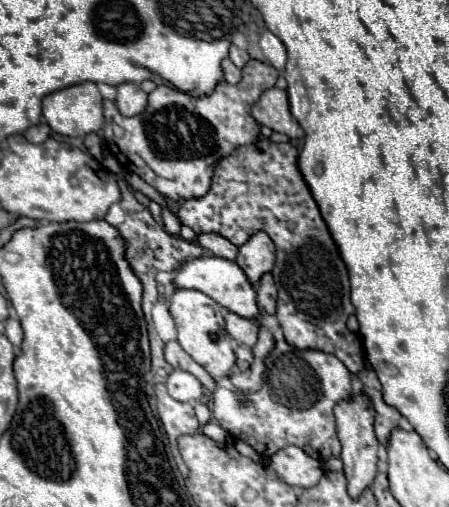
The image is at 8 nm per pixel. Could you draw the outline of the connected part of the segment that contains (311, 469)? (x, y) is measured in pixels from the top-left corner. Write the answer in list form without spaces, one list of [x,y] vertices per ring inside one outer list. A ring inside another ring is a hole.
[[[286,447],[272,455],[270,467],[278,473],[284,483],[300,489],[310,489],[318,485],[320,477],[324,475],[322,463],[312,459],[298,447]]]

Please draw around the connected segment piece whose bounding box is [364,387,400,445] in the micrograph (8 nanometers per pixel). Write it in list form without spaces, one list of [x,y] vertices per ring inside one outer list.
[[[364,387],[364,395],[370,399],[370,405],[372,405],[374,413],[376,413],[376,417],[374,417],[374,433],[378,437],[378,441],[382,445],[386,445],[388,443],[388,437],[390,437],[390,431],[394,427],[398,427],[400,411],[394,409],[394,407],[390,407],[390,405],[386,405],[382,401],[382,393],[376,391],[376,389]]]

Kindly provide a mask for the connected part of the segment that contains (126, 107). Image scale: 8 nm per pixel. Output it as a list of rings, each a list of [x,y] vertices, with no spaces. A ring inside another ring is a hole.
[[[122,83],[118,85],[116,107],[122,115],[140,115],[148,105],[148,95],[136,83]]]

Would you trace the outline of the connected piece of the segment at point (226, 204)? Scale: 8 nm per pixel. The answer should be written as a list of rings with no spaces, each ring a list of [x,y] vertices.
[[[260,137],[256,143],[238,147],[232,155],[220,159],[214,169],[210,191],[202,197],[186,199],[176,217],[182,225],[196,233],[218,233],[226,237],[236,247],[244,245],[254,233],[264,231],[276,245],[276,265],[272,277],[278,287],[278,309],[276,317],[284,331],[284,339],[296,349],[320,349],[324,353],[336,355],[350,373],[358,373],[364,367],[362,341],[356,333],[346,329],[348,315],[354,313],[350,303],[350,283],[344,261],[338,255],[336,243],[320,217],[320,211],[298,171],[298,151],[290,143],[282,143],[282,153],[276,143]]]

